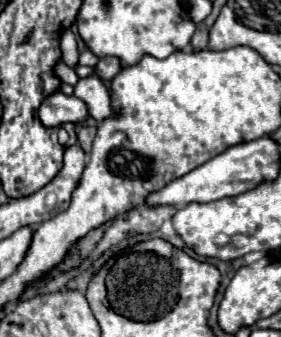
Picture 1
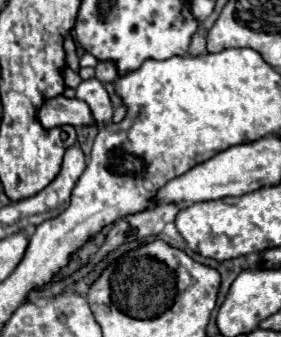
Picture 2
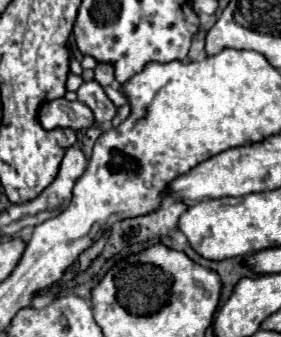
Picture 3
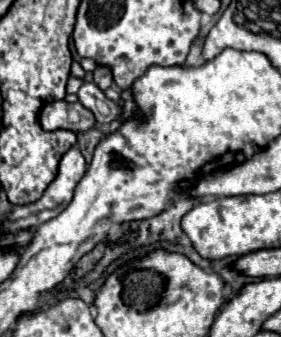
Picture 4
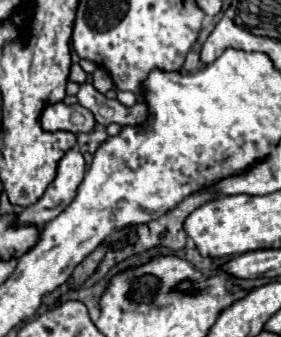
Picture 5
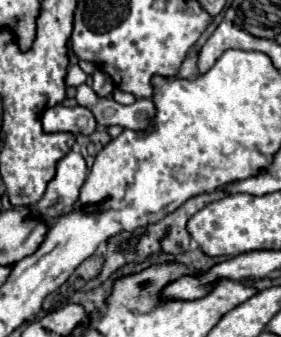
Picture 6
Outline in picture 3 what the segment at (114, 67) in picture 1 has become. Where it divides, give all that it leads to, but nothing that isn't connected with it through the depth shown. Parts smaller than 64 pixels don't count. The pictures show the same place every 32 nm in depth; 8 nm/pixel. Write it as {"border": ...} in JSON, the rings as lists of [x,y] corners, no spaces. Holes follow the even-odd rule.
{"border":[[[98,64],[96,70],[94,70],[94,80],[96,80],[102,88],[114,84],[114,72],[112,72],[112,66],[110,66],[110,64]]]}

